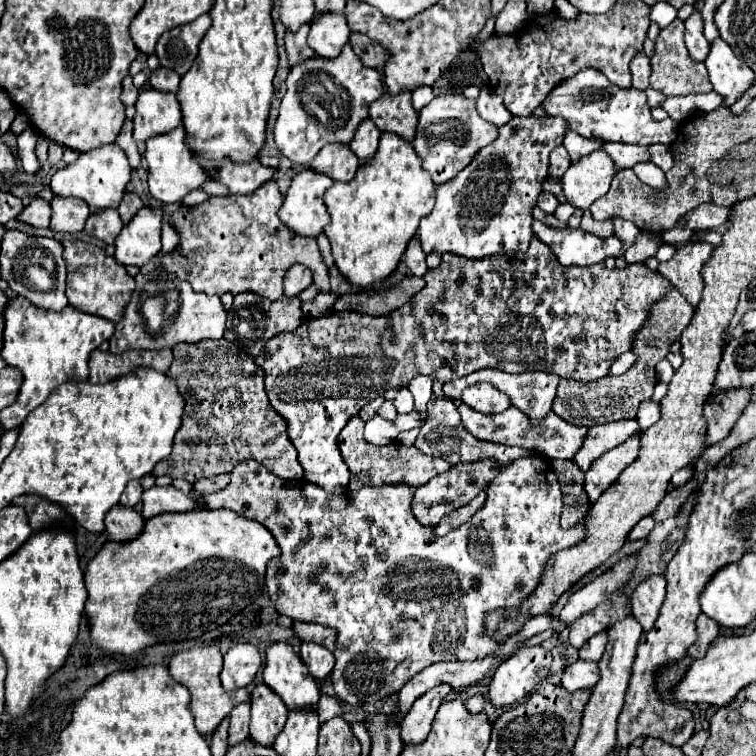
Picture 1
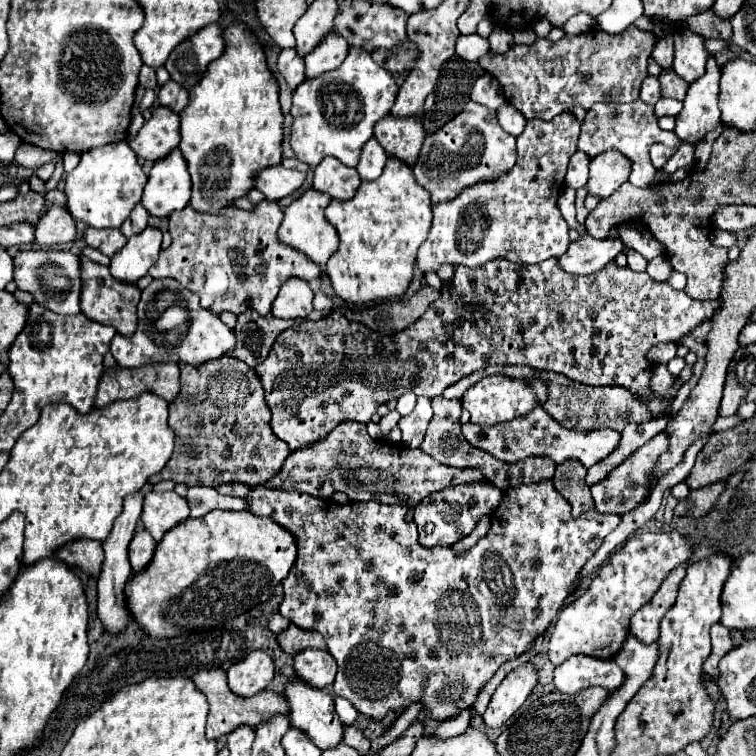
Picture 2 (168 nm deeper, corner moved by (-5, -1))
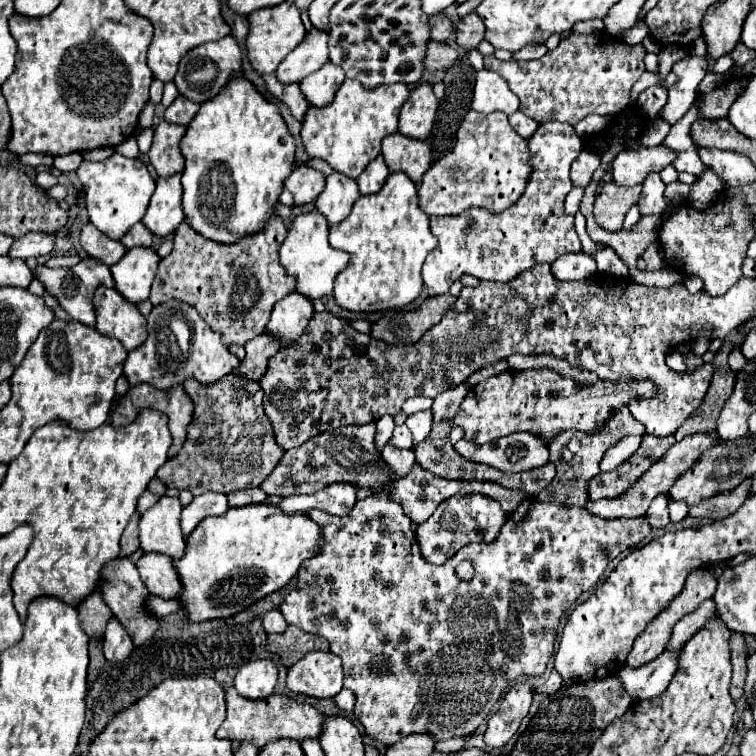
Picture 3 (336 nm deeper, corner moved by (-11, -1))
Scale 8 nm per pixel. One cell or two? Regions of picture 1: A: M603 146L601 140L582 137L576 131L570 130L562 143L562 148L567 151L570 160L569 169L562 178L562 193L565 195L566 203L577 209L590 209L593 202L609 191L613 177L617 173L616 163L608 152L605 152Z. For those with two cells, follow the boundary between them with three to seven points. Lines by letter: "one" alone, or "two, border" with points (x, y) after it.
A: two, border (602, 147), (592, 150), (570, 164)

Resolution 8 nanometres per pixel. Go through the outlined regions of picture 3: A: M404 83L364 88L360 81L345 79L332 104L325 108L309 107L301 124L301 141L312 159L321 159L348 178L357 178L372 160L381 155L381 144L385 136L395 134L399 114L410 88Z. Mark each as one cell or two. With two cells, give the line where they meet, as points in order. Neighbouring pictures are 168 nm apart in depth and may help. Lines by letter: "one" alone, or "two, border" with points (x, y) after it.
A: one

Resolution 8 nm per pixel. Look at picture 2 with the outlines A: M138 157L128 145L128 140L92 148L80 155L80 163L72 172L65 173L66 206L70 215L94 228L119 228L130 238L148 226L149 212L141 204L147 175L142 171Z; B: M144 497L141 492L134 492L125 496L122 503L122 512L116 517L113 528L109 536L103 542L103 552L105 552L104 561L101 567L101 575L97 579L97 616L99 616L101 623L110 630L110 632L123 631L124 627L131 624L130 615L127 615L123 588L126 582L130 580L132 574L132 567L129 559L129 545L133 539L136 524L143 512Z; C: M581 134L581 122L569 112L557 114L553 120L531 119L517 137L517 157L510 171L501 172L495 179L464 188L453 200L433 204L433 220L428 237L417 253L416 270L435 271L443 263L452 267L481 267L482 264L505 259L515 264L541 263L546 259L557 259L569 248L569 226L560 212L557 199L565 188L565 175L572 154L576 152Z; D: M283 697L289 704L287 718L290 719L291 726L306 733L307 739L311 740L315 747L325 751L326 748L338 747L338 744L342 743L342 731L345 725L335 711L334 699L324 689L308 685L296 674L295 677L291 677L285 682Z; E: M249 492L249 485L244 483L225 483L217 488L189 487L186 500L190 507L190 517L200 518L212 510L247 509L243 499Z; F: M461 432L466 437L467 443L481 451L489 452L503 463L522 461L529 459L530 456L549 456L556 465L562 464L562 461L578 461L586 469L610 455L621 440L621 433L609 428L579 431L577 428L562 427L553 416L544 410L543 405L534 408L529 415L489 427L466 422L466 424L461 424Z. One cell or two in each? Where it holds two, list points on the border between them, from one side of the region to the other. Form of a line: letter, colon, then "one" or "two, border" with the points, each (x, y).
A: two, border (140, 203), (132, 209), (119, 229)
B: one
C: one
D: one
E: two, border (215, 489), (223, 494), (242, 497)
F: one

